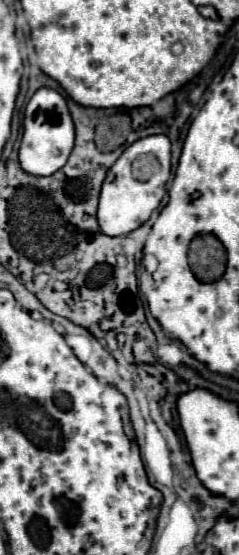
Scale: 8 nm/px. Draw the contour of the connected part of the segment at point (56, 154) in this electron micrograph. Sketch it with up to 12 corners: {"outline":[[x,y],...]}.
{"outline":[[39,88],[25,108],[21,168],[65,166],[75,126],[65,98]]}

